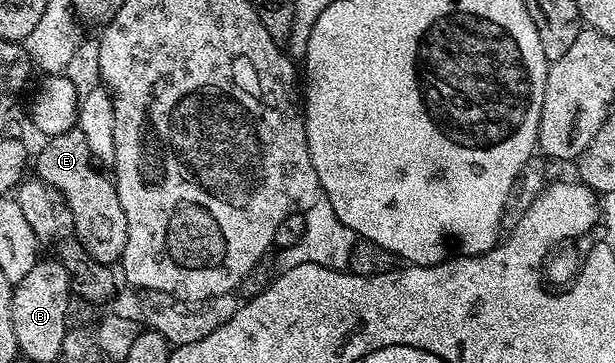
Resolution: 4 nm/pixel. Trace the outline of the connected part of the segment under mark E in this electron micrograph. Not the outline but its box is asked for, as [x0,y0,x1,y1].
[34,129,127,265]

